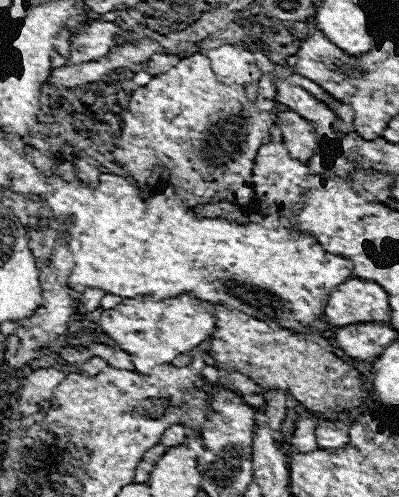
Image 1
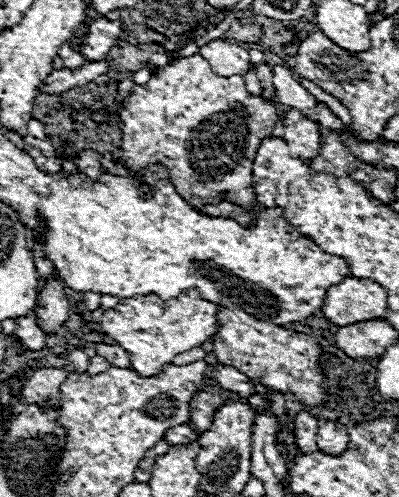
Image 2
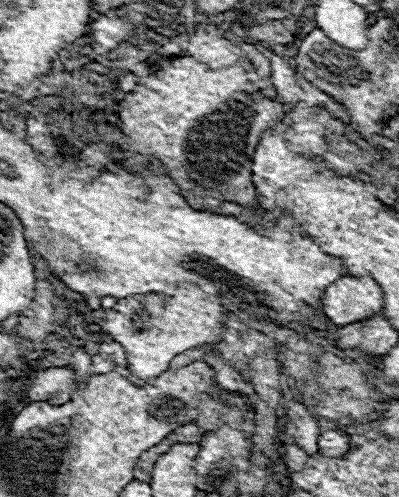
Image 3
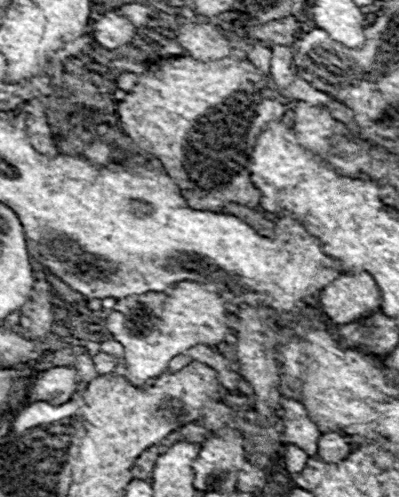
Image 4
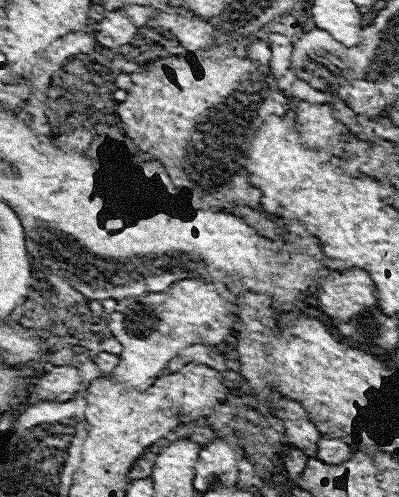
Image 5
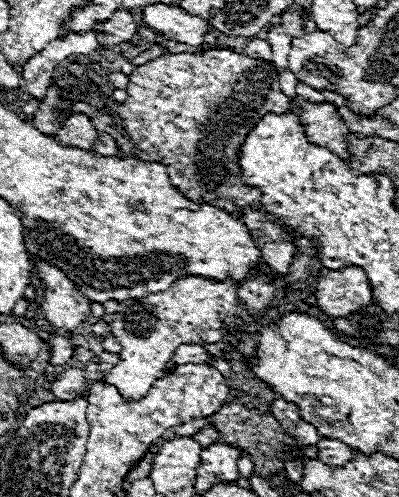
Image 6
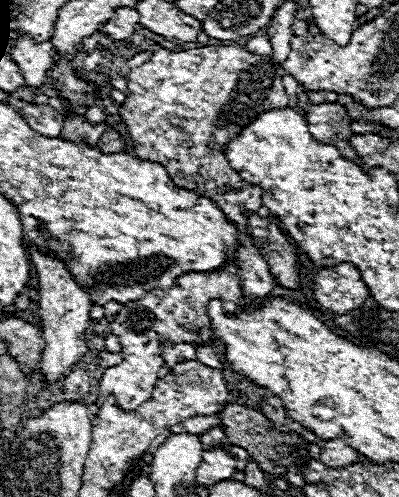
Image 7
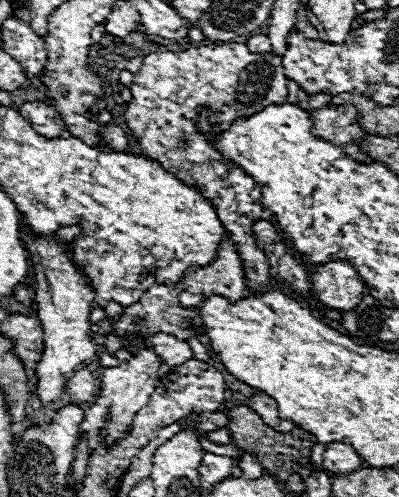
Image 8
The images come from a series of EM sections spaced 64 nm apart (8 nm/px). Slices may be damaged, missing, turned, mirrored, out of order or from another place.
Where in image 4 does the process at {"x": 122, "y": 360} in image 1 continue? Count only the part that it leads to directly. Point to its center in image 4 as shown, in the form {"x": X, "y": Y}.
{"x": 113, "y": 348}

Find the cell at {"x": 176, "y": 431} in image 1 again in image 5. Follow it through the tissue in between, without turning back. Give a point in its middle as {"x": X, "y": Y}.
{"x": 203, "y": 435}

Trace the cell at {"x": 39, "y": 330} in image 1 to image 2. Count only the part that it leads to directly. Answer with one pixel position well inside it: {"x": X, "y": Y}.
{"x": 54, "y": 305}

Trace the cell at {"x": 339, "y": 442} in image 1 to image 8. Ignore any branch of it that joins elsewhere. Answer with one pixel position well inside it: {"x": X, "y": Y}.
{"x": 339, "y": 458}

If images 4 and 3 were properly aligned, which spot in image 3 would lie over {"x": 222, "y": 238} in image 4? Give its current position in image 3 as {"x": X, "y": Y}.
{"x": 222, "y": 238}

